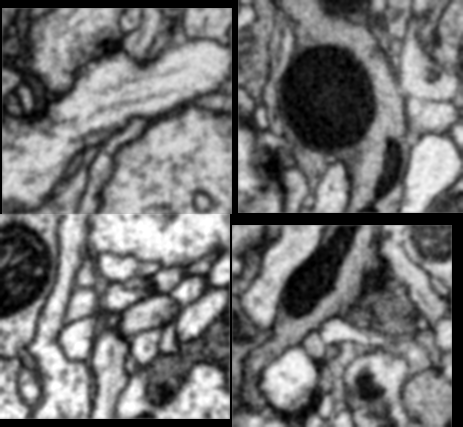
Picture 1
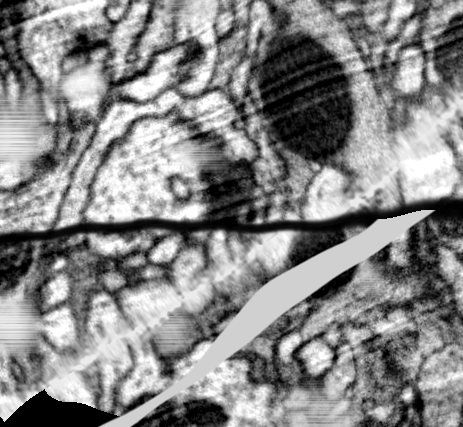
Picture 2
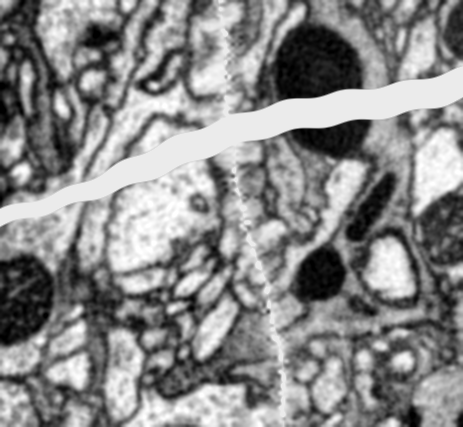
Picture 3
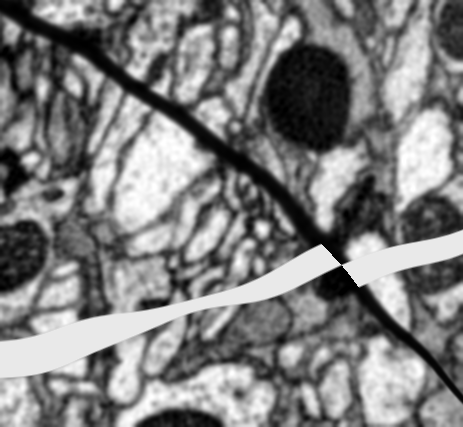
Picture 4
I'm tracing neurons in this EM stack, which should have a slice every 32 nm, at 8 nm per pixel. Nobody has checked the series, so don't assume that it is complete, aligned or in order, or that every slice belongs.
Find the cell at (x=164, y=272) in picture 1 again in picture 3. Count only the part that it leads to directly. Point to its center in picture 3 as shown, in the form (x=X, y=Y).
(x=192, y=282)

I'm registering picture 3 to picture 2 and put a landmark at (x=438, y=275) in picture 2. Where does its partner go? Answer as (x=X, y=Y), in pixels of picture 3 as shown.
(x=432, y=297)

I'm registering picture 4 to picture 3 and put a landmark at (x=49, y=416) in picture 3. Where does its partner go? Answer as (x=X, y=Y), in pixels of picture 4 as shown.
(x=50, y=404)

